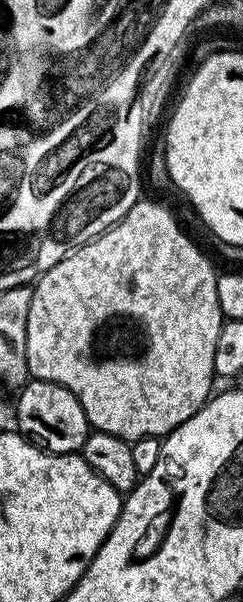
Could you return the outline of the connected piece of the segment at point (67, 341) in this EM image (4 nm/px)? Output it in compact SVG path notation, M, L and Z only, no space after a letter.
M147 197L141 198L103 235L99 235L91 243L77 247L65 259L58 261L58 265L54 265L46 274L35 280L26 325L29 376L70 389L70 393L78 397L86 413L89 428L105 431L129 441L169 435L176 427L194 417L194 413L198 413L198 409L208 402L214 391L214 345L218 345L218 333L226 322L218 305L217 274L217 268L212 268L211 261L188 240L187 233L176 224L175 217L162 204L151 203Z

